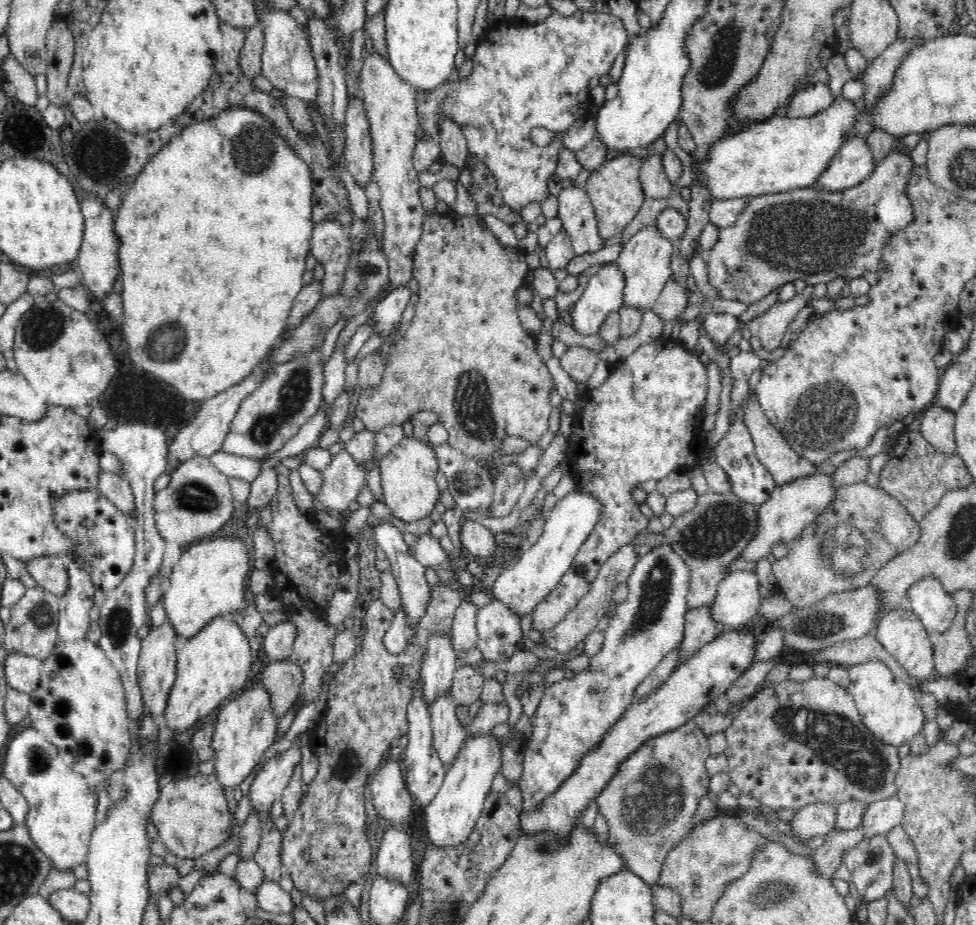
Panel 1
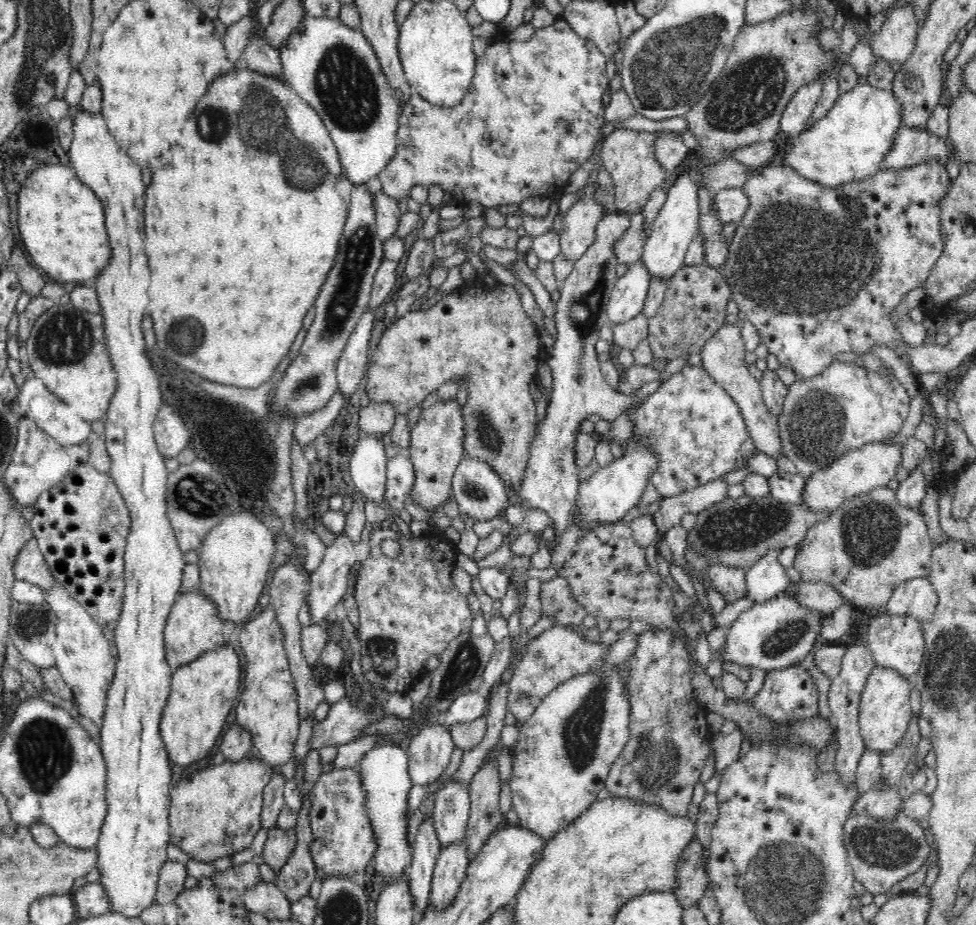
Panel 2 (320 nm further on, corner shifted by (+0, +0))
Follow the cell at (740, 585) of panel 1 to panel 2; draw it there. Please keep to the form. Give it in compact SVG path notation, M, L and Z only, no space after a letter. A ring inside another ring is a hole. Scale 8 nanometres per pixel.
M771 549L747 569L744 595L750 602L762 604L791 589L793 584L778 563L780 552Z

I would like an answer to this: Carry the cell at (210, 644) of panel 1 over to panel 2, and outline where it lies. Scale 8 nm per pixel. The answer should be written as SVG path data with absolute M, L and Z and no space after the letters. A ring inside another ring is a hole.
M220 645L204 652L171 673L170 694L161 716L161 739L169 761L188 766L204 760L224 730L226 718L234 708L240 690L240 658L232 645Z

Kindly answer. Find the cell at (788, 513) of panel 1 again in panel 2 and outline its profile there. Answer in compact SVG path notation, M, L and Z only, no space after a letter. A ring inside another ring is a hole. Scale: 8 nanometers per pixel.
M878 441L868 443L853 451L846 451L836 457L827 468L818 469L806 478L802 505L812 512L836 511L846 500L866 495L879 487L887 487L896 477L896 470L901 464L900 444Z

